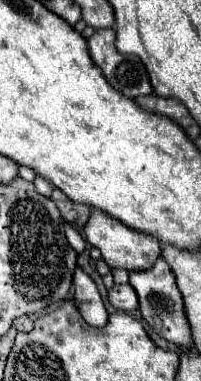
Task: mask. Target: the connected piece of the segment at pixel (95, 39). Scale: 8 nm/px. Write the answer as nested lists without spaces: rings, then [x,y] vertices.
[[[113,28],[95,30],[87,40],[87,46],[91,60],[101,68],[107,82],[115,86],[123,96],[137,98],[153,92],[141,58],[135,54],[117,52]]]

